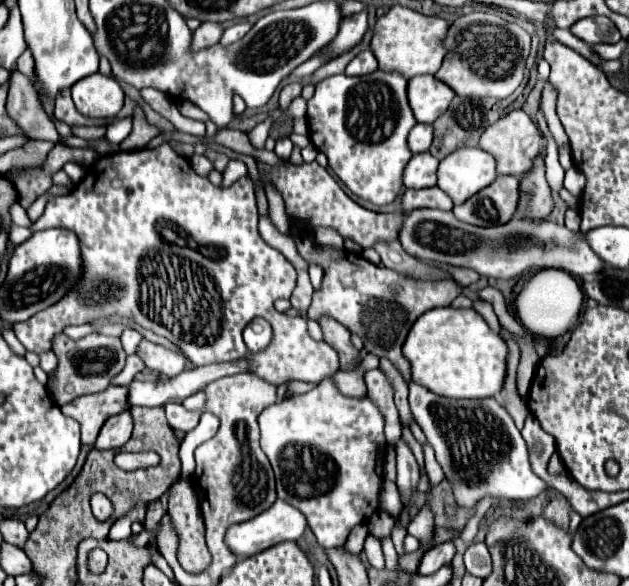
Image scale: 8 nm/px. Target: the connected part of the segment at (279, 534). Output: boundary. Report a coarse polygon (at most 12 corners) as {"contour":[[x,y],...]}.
{"contour":[[276,500],[226,532],[236,558],[304,534],[302,512]]}

